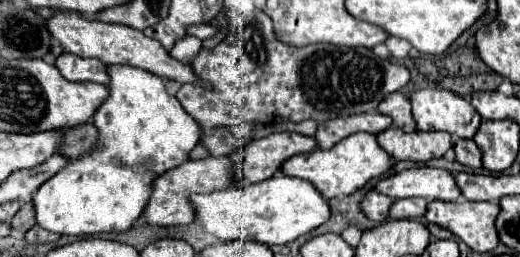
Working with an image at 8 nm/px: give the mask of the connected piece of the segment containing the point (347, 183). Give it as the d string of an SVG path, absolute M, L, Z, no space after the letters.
M355 133L333 149L315 149L311 153L297 155L283 165L283 173L289 177L301 177L311 181L327 199L333 197L347 197L369 183L373 177L385 175L393 167L393 157L383 151L377 143L377 137L371 133Z

